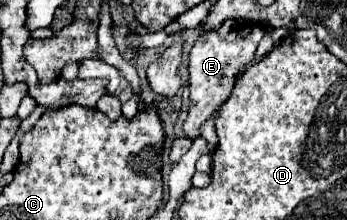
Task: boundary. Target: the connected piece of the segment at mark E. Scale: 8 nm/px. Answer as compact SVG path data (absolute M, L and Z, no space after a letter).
M243 24L233 28L225 38L219 36L217 30L205 30L201 34L201 38L195 42L195 46L191 48L189 54L189 88L191 88L191 106L189 106L189 116L187 122L183 124L183 132L189 138L197 138L199 136L199 126L211 116L211 112L229 98L231 88L235 84L235 76L239 72L239 68L247 62L253 60L255 48L261 42L261 38L265 34L271 34L273 42L279 44L289 30L285 28L263 28L261 24Z

